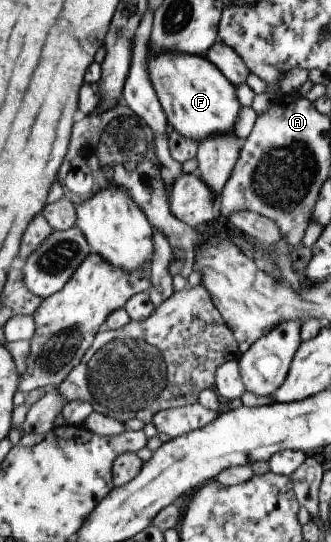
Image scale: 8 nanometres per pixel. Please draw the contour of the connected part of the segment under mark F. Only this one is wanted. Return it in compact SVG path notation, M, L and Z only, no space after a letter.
M149 45L145 66L167 123L170 123L173 130L177 131L183 138L195 139L199 143L201 139L216 134L233 132L233 126L241 105L238 103L233 85L204 55L152 52Z

